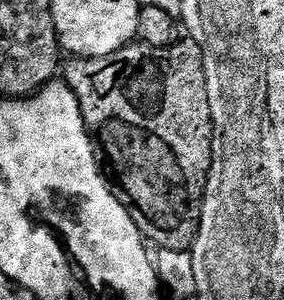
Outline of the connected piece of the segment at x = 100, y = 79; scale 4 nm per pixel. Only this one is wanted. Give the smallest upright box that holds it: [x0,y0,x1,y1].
[72,39,213,251]

